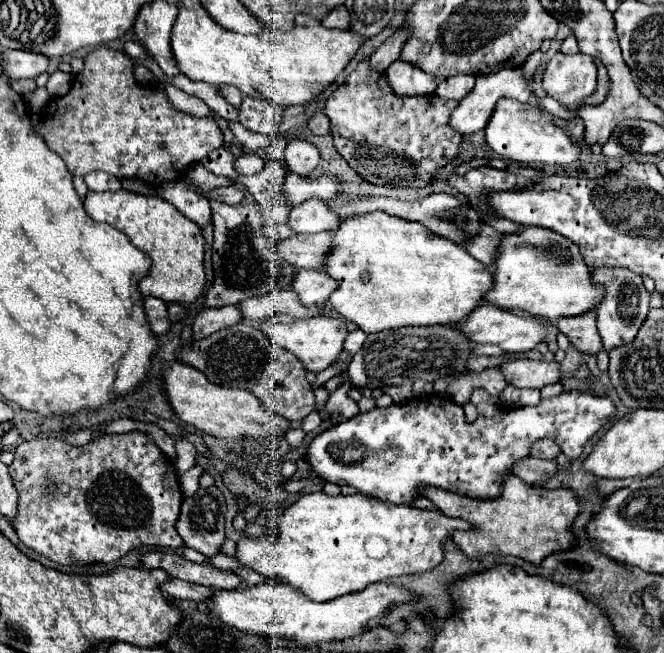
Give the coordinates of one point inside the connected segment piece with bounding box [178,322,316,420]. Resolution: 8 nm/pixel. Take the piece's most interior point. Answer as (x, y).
(241, 356)

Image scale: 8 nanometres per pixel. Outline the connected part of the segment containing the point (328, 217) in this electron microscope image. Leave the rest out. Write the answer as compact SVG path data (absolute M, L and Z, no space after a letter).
M320 198L304 200L302 204L294 206L290 212L288 226L298 234L314 234L324 230L334 230L340 224L340 216L328 208L328 202Z

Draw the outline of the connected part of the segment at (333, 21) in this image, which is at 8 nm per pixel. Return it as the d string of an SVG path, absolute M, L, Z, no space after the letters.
M338 6L334 8L330 14L326 14L322 18L322 24L326 28L340 28L340 30L348 30L350 28L350 12L346 10L346 6Z

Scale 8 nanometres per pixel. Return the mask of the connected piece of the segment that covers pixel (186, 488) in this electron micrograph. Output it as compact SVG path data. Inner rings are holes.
M195 465L180 477L181 488L185 496L193 496L199 489L199 478L204 473L202 468Z

